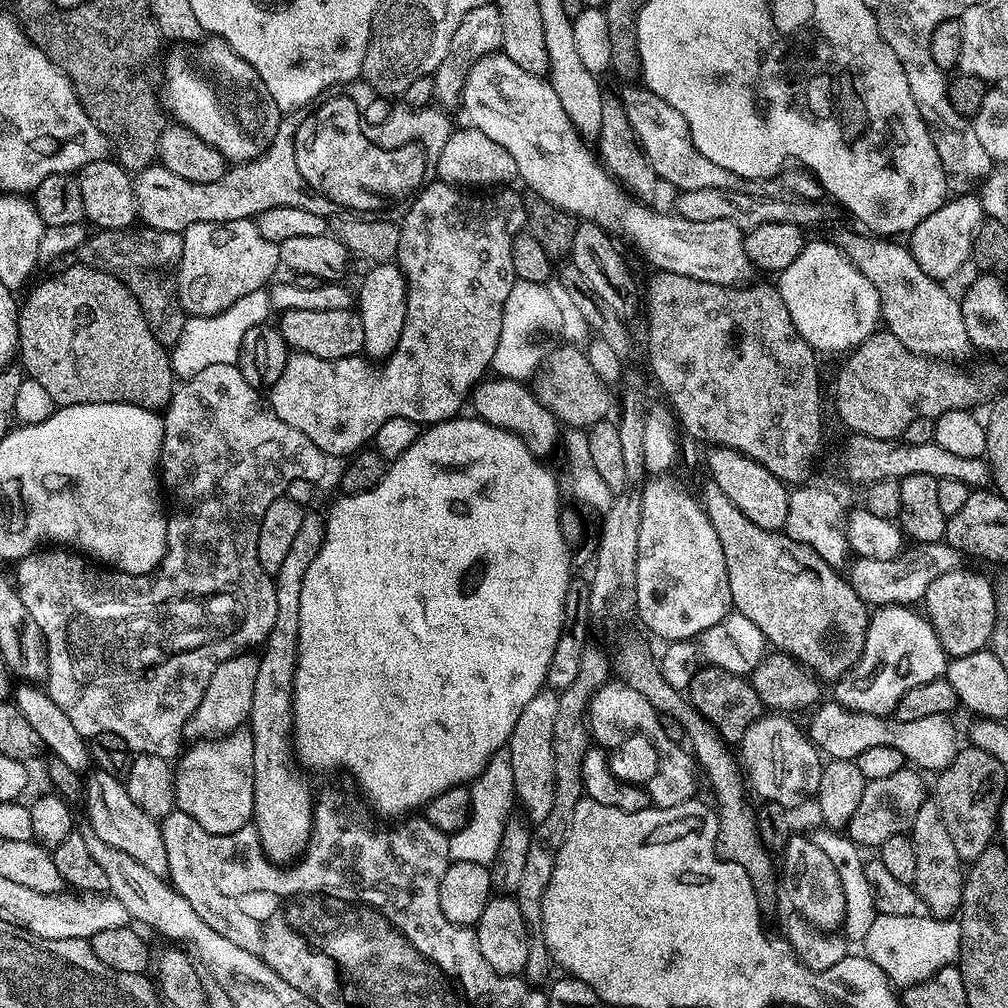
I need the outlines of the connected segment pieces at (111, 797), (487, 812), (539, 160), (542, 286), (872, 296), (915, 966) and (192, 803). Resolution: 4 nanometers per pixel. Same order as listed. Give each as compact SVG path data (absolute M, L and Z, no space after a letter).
M101 770L93 772L95 773L92 781L88 784L87 827L92 828L94 834L98 834L100 843L114 846L114 850L122 850L122 854L130 854L130 858L134 858L134 862L146 866L146 870L150 870L150 874L167 877L166 842L162 838L158 820L134 804L127 793L127 786L123 779Z
M507 747L499 748L489 759L482 774L471 781L472 813L468 824L460 831L448 836L448 859L458 862L478 862L491 865L494 854L498 854L498 842L502 842L504 828L510 822L508 816L514 812L516 791L514 770L510 770Z
M502 54L483 56L470 70L464 83L463 108L471 127L498 142L514 158L519 179L525 180L531 191L537 192L543 200L558 206L563 212L568 212L581 221L597 224L609 234L615 233L617 228L644 255L645 262L653 264L653 269L670 274L686 274L686 278L698 278L702 282L733 286L739 285L745 279L743 276L750 272L750 265L744 254L742 230L734 222L726 222L722 218L715 222L690 222L671 211L655 212L647 203L630 198L629 193L600 163L597 153L588 149L591 147L570 122L566 110L562 110L558 94L554 94L551 84L544 76L526 74L522 66L510 62L510 58Z
M517 279L516 285L506 298L506 306L502 310L502 334L498 338L498 350L494 350L491 371L505 380L527 381L537 369L542 352L536 348L524 348L531 338L532 332L539 328L556 328L563 322L560 304L554 293L548 289L547 283L530 282Z
M807 241L798 257L777 275L776 285L798 334L817 353L851 351L877 331L881 317L877 291L831 241Z
M927 914L915 916L876 915L862 943L862 952L901 989L922 984L938 970L955 965L960 955L960 926L955 919L936 920Z
M241 726L215 738L200 738L192 745L193 748L183 749L174 768L175 807L190 814L202 830L215 836L229 836L249 827L254 806L254 738L251 727Z

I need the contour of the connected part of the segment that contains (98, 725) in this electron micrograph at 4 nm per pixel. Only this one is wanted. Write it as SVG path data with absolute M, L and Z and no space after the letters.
M218 362L206 366L206 370L198 370L198 374L187 377L175 385L172 401L163 413L164 437L162 438L159 475L162 477L162 488L170 505L168 517L168 533L166 534L166 554L162 562L153 572L146 576L131 576L129 572L105 570L95 563L86 562L83 555L72 550L37 550L18 561L15 565L14 583L22 603L34 622L38 622L38 630L42 630L46 650L48 651L48 678L46 691L54 703L58 704L62 713L70 718L70 723L80 735L91 738L104 731L118 734L127 749L142 755L154 755L169 762L175 761L182 752L184 727L195 714L196 707L202 702L206 686L215 668L226 662L231 656L247 653L257 646L263 645L264 639L270 634L270 626L274 626L274 614L278 614L278 598L276 597L276 581L258 562L258 530L262 522L262 514L266 514L270 502L285 495L290 482L295 479L307 479L319 482L324 476L326 457L302 430L294 430L294 426L286 426L278 414L270 407L262 395L261 389L250 386L246 378L242 378L239 363L227 364Z

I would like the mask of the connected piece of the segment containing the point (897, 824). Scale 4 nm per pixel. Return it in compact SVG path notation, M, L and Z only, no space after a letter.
M905 766L898 774L890 774L890 778L878 778L865 783L862 799L858 801L858 810L850 818L846 835L861 849L879 849L882 842L891 836L905 835L914 822L914 814L924 805L925 777L915 767Z

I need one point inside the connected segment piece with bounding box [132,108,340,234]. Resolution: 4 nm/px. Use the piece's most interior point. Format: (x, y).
(163, 201)

